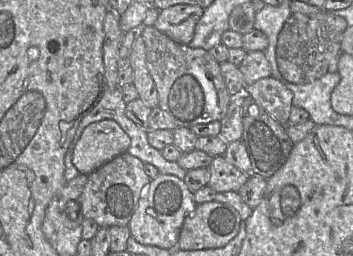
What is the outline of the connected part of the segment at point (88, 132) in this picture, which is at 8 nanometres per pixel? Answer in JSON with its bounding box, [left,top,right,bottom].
[72,120,130,175]

